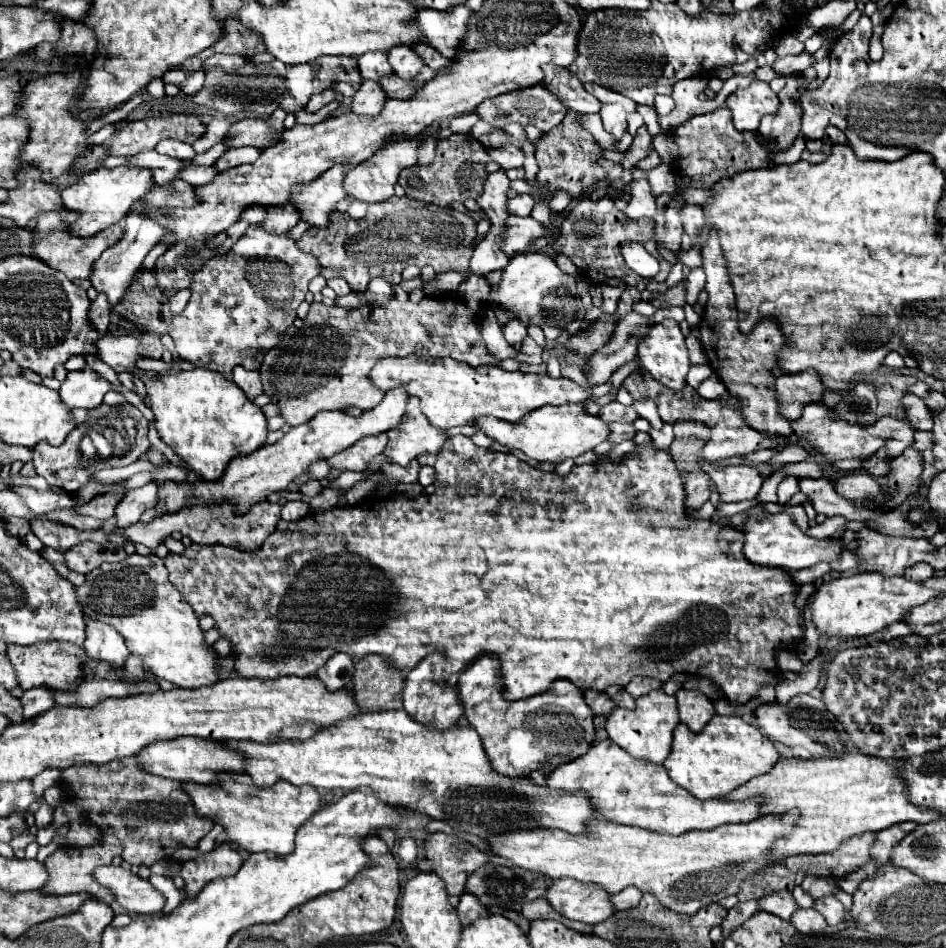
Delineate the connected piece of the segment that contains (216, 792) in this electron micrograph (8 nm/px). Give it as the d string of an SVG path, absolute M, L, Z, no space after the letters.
M221 773L210 785L182 783L182 789L190 795L200 817L208 817L222 825L228 841L246 849L248 853L272 851L276 855L288 855L294 851L294 835L298 827L320 809L320 795L310 785L294 787L292 783L278 781L272 787L258 789L250 783L248 775Z

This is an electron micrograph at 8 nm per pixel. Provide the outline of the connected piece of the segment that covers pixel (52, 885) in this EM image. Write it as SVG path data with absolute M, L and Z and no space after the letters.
M98 843L98 845L92 845L92 847L84 847L84 849L78 849L78 847L64 847L64 849L56 849L46 861L46 869L48 869L48 881L44 883L44 887L40 889L40 893L44 895L70 895L70 893L88 893L104 903L112 903L114 901L114 895L96 883L96 879L92 877L92 871L98 867L98 865L110 865L112 859L116 856L120 856L123 848L119 846L109 845L106 843Z

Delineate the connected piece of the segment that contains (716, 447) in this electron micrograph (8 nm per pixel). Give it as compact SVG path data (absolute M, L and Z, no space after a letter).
M636 369L634 373L630 373L630 377L624 379L622 387L632 395L634 401L638 399L652 399L656 405L658 405L658 415L664 423L676 423L676 421L698 421L698 423L704 423L712 429L704 449L700 451L700 459L702 461L708 461L708 463L716 463L716 461L722 461L726 457L736 457L736 455L748 455L752 451L758 451L758 449L770 449L774 447L778 441L782 443L784 439L774 439L774 437L768 437L764 433L758 433L754 429L750 429L744 421L742 421L742 415L740 415L740 407L738 407L738 401L736 399L730 399L728 403L722 403L722 399L702 399L694 387L686 385L684 389L680 391L674 391L674 389L668 389L668 387L662 387L662 383L658 383L656 379L652 379L648 375L646 369Z

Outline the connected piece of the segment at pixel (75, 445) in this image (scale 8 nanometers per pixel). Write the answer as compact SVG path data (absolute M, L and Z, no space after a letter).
M74 429L66 443L58 447L50 447L48 443L40 443L32 449L32 463L36 473L42 475L54 487L62 487L62 491L78 493L90 479L92 469L80 463L80 441L88 429Z

